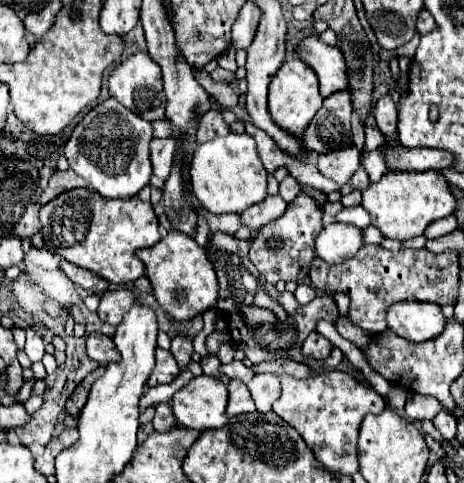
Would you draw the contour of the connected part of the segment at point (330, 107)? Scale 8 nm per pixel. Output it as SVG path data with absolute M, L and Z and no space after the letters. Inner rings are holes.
M347 90L327 96L305 130L305 146L317 154L351 146L351 112L351 96Z

